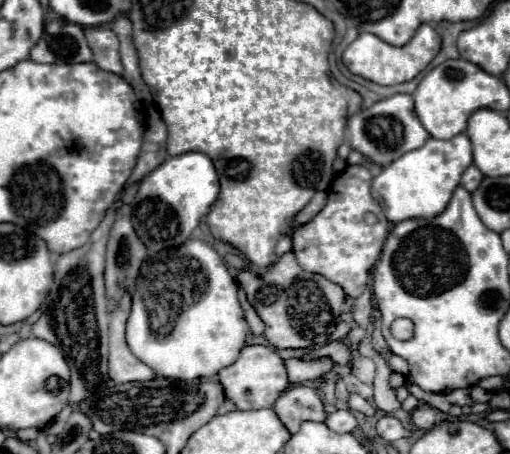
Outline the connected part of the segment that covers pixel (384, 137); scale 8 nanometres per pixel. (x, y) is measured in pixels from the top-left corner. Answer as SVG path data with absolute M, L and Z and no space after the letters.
M392 95L376 101L372 107L366 107L356 115L348 117L346 129L348 129L350 147L362 153L368 161L382 167L402 157L402 153L420 149L430 137L414 113L414 101L410 95Z

